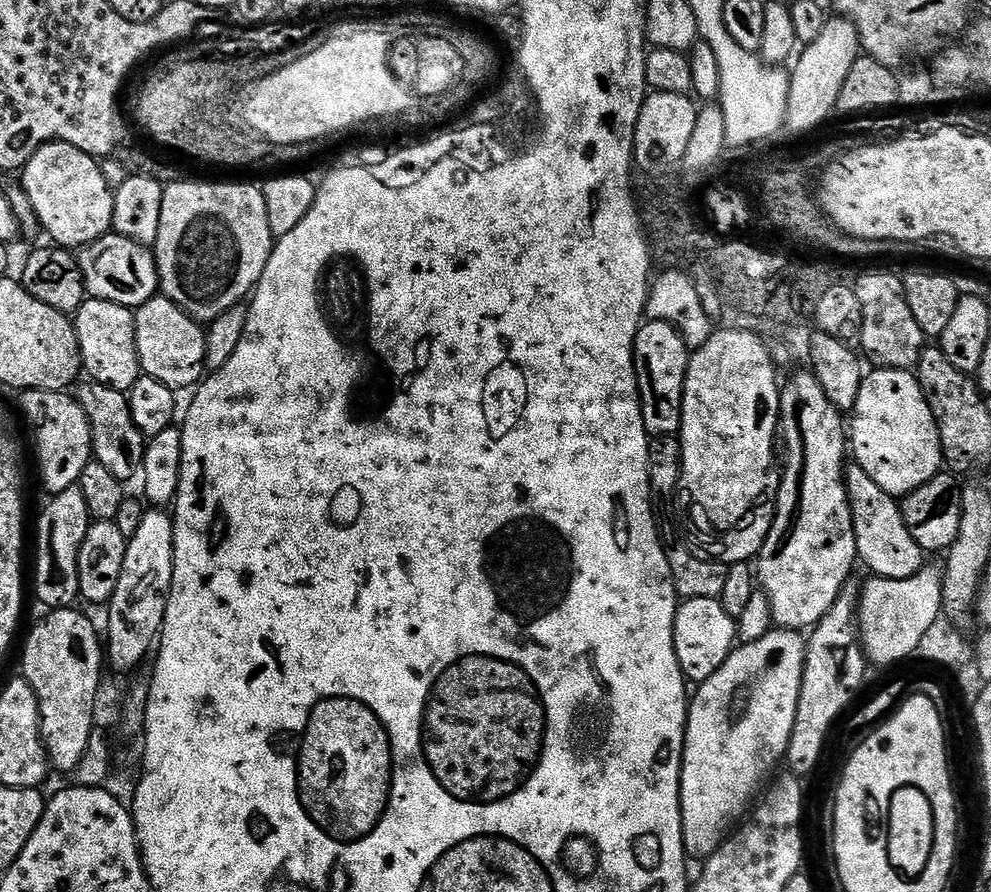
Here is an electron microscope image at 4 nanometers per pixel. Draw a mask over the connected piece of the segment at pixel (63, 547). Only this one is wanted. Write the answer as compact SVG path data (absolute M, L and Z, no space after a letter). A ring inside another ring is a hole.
M72 485L64 491L55 493L40 514L36 532L36 558L34 560L34 590L37 598L46 606L45 609L55 610L57 608L71 607L79 597L78 578L78 552L83 544L87 530L92 523L89 507L86 506L79 485Z

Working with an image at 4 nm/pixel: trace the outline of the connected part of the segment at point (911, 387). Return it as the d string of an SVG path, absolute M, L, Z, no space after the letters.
M877 367L872 371L869 371L867 375L865 375L862 386L858 390L858 402L850 413L850 452L851 455L852 452L856 455L853 456L855 463L860 464L862 466L862 470L866 470L866 474L870 474L870 478L874 478L874 482L878 482L878 486L882 486L882 490L886 490L886 494L890 494L891 496L895 496L897 498L903 498L907 496L908 493L918 490L918 486L922 486L926 482L930 482L930 478L934 478L942 470L942 465L945 463L945 459L944 450L940 446L940 431L936 425L934 414L926 402L922 386L911 371L902 368L881 367Z

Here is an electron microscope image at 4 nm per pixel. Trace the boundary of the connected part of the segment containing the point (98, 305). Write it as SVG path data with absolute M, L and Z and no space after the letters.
M85 299L80 309L74 314L76 325L76 338L80 347L80 363L85 373L89 372L91 379L98 384L105 384L114 390L127 393L134 386L134 382L140 377L140 359L136 349L136 317L133 309L126 306L118 306L114 302L105 300Z

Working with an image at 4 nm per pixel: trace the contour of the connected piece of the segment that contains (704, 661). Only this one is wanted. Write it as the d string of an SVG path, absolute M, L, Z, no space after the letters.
M694 598L684 600L677 607L674 622L674 646L678 654L678 662L689 681L703 682L710 679L722 666L722 662L726 662L726 658L738 644L736 623L734 617L726 614L719 599Z

